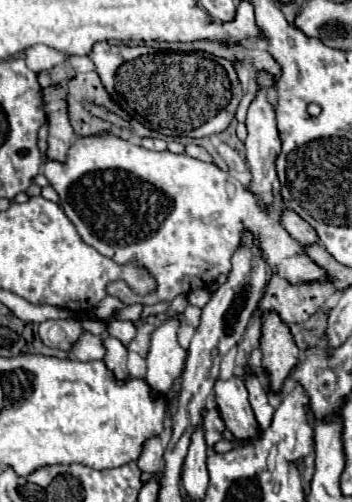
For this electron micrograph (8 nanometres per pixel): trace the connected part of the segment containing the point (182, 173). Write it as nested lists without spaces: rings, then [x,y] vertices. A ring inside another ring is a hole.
[[[103,131],[99,135],[77,137],[69,147],[65,161],[47,161],[43,165],[43,175],[57,191],[61,209],[85,243],[115,259],[117,263],[141,263],[141,267],[145,267],[155,279],[153,295],[137,295],[125,281],[109,285],[107,293],[119,297],[125,305],[155,305],[159,301],[171,301],[177,295],[187,295],[193,289],[215,283],[219,275],[227,275],[231,271],[231,257],[239,249],[243,233],[253,235],[253,245],[261,249],[269,269],[287,279],[291,285],[319,283],[327,279],[327,271],[307,255],[301,243],[297,243],[277,219],[259,207],[255,195],[227,171],[221,171],[215,163],[199,161],[185,153],[177,155],[171,151],[149,151]]]

